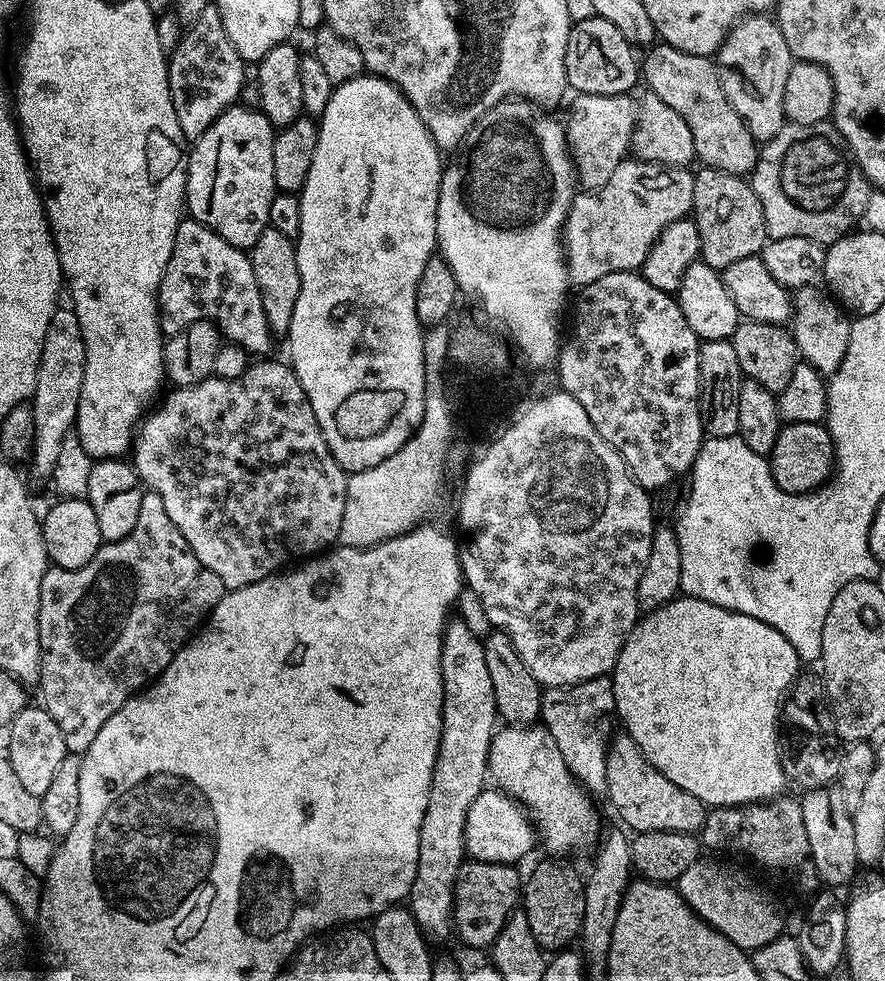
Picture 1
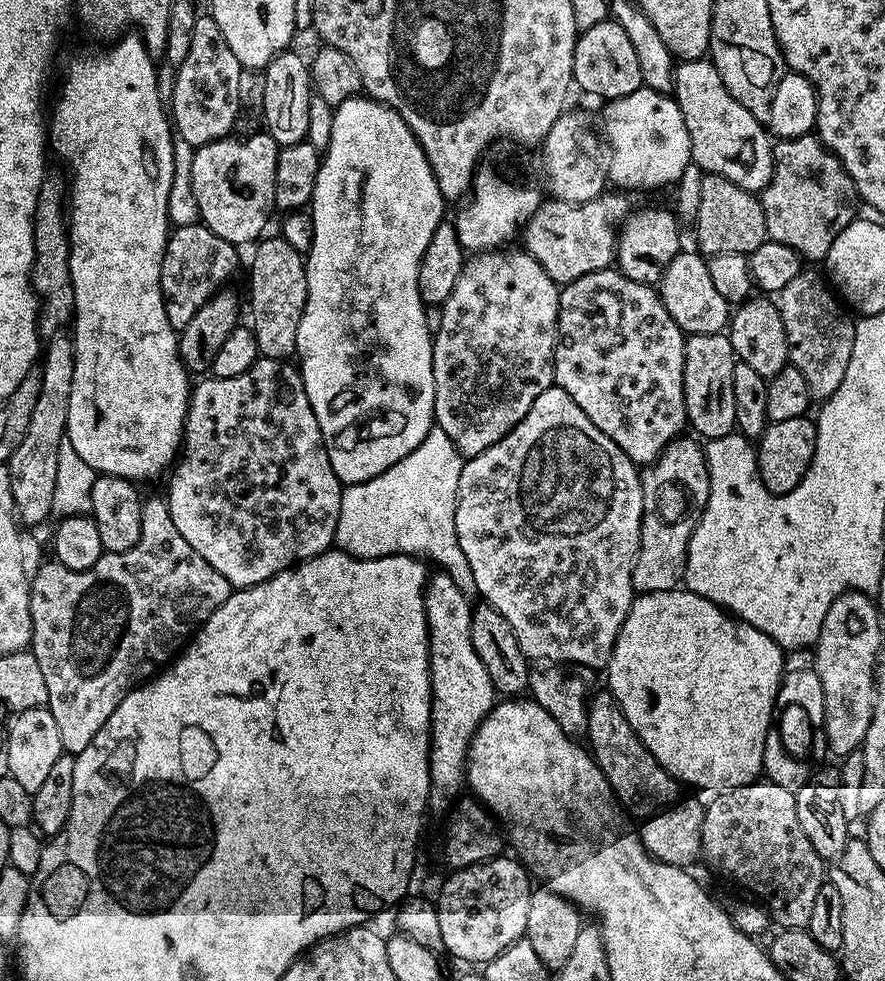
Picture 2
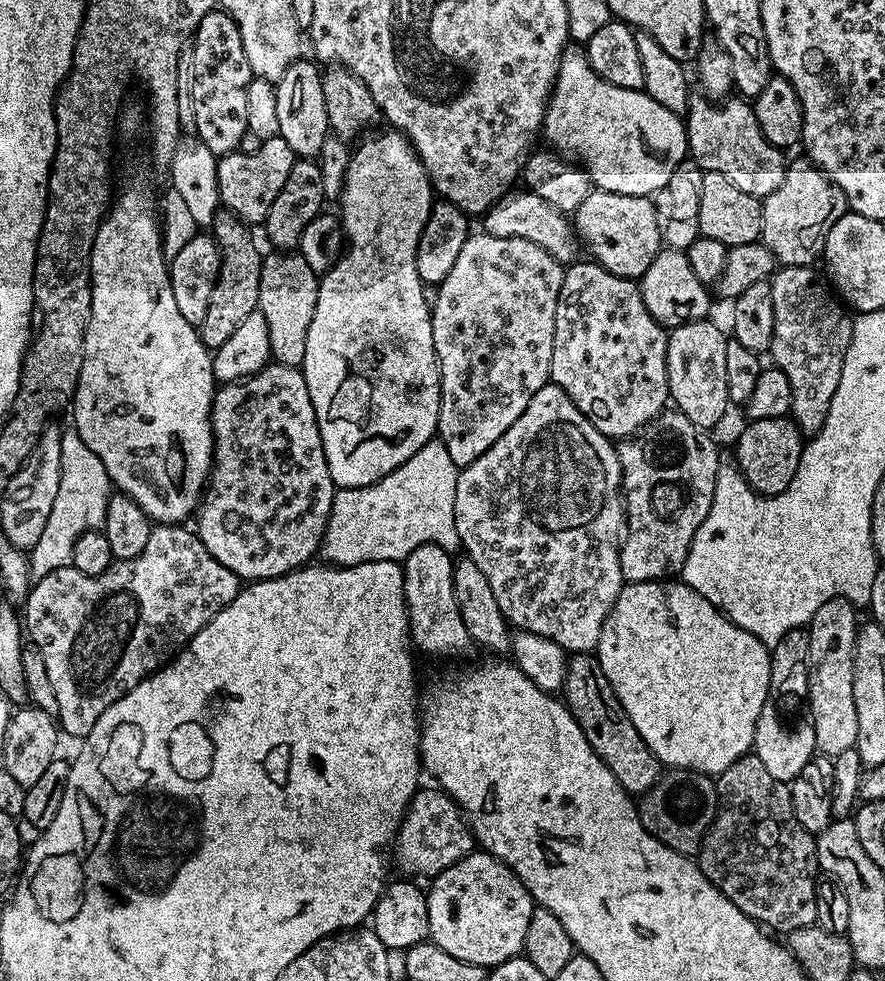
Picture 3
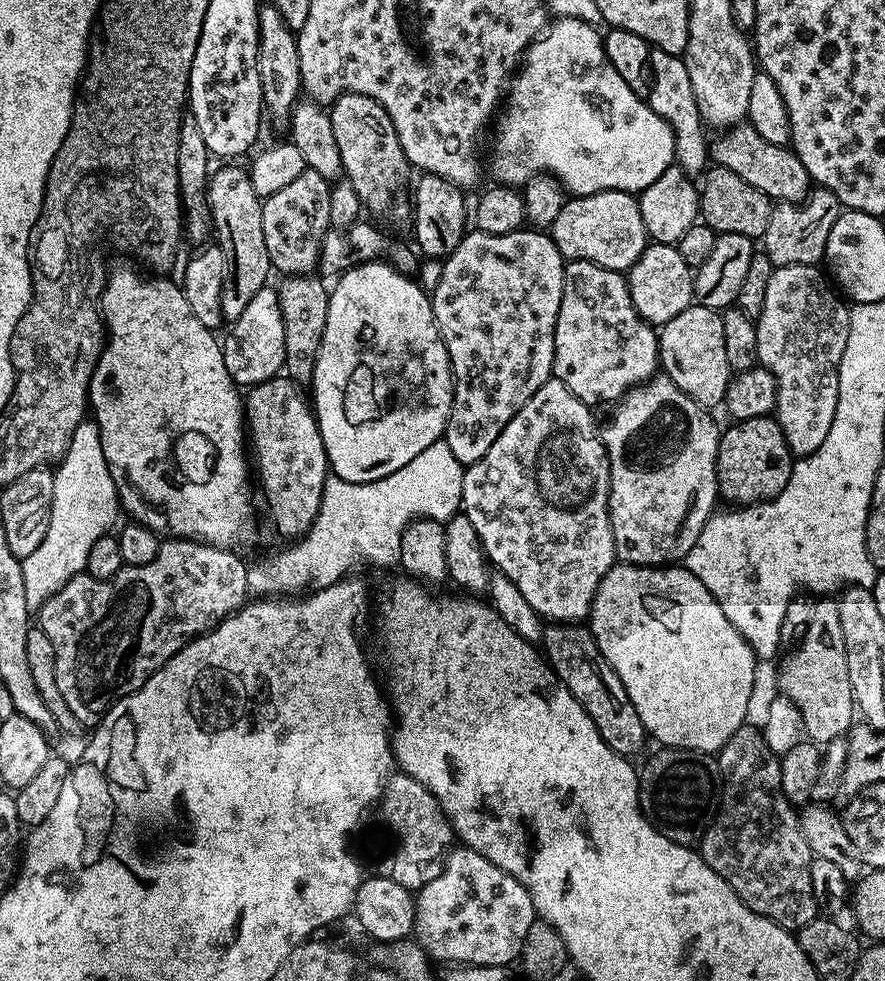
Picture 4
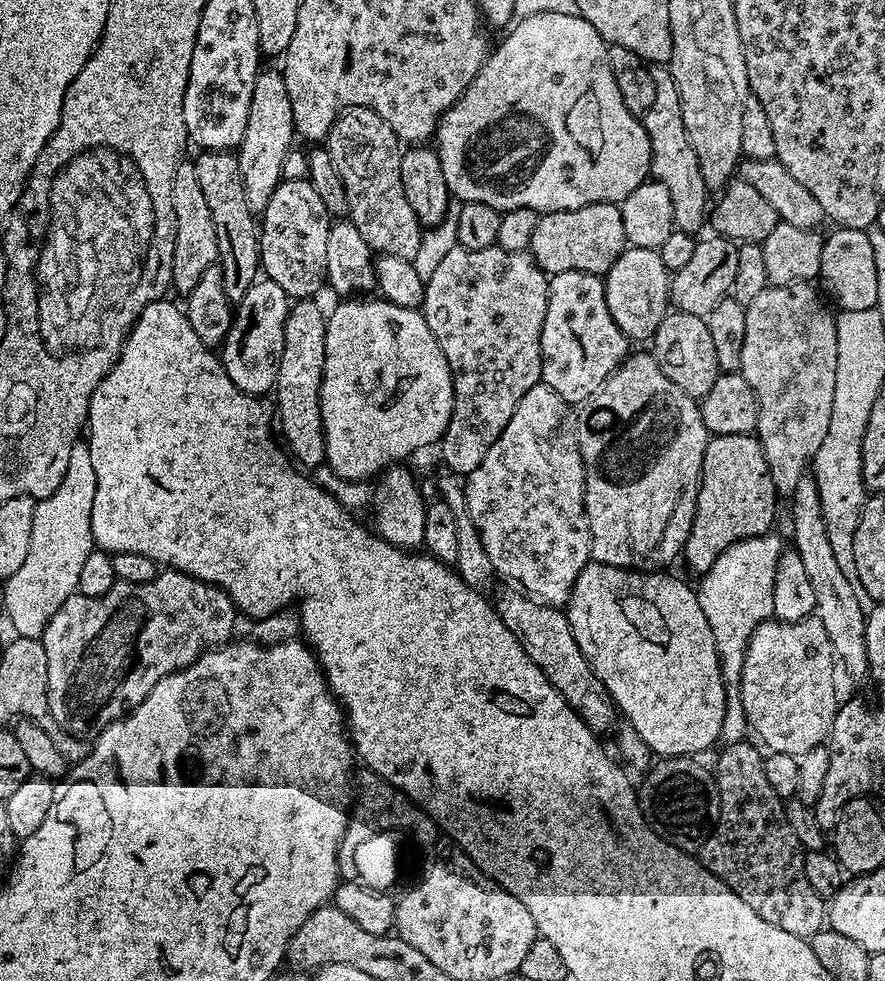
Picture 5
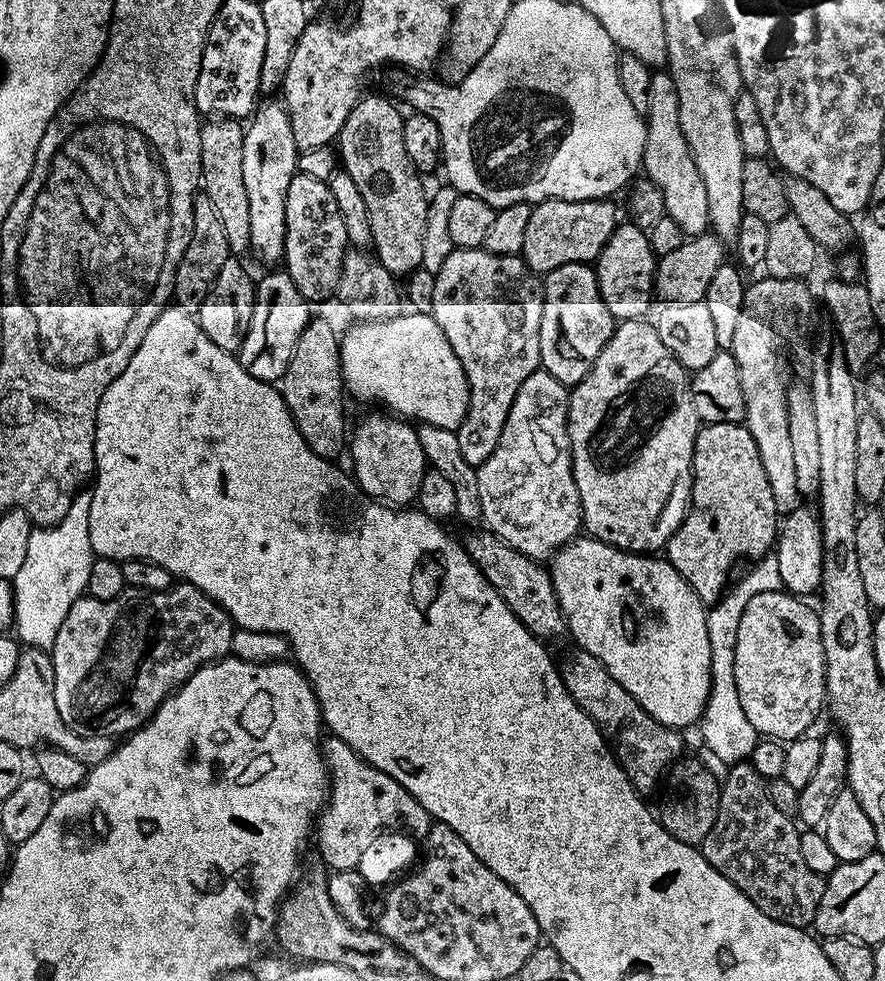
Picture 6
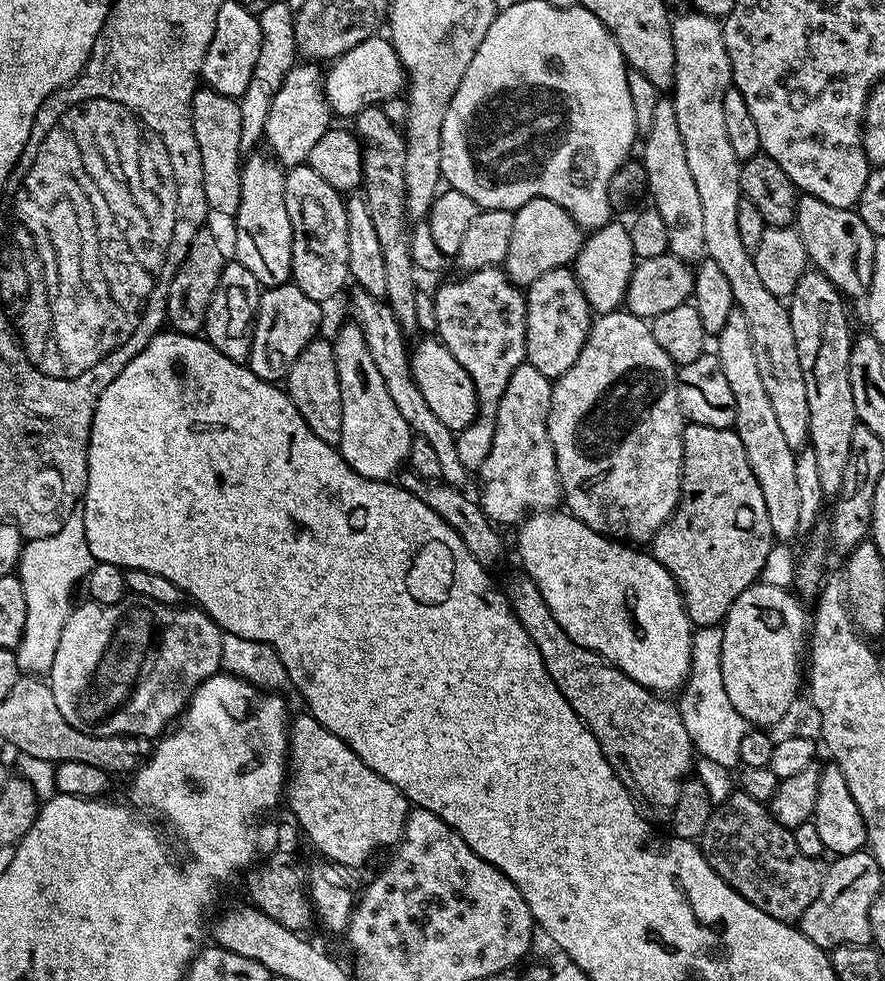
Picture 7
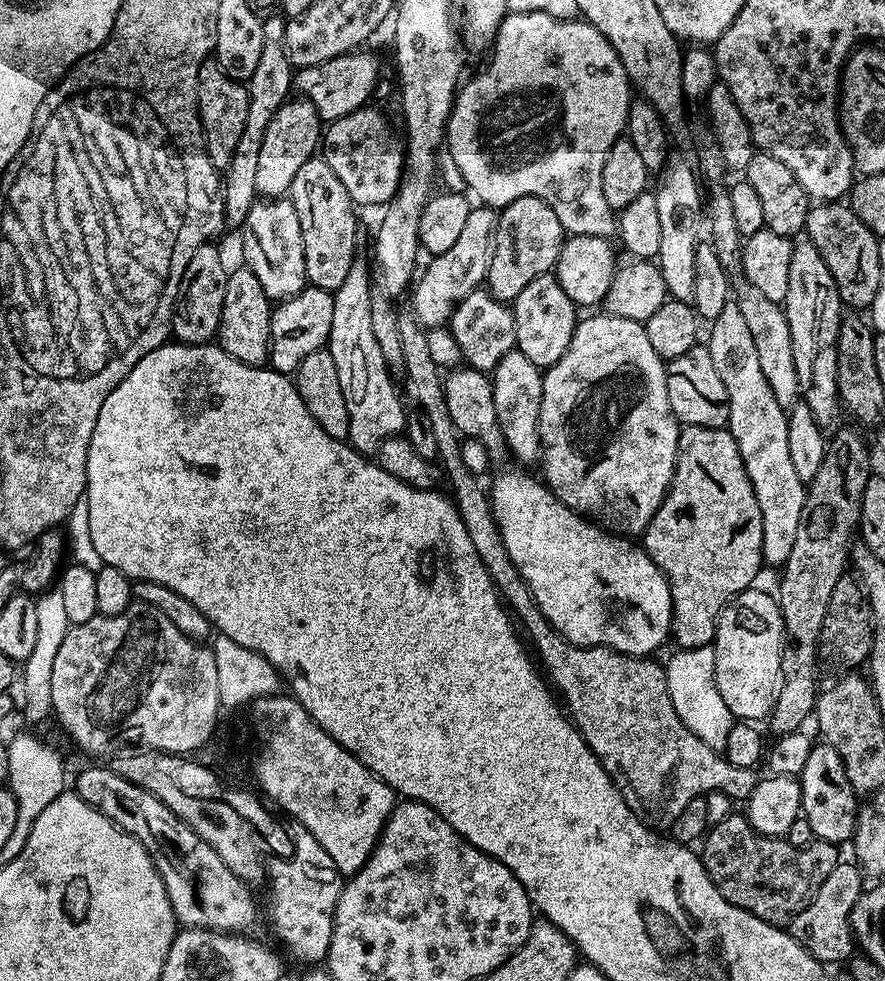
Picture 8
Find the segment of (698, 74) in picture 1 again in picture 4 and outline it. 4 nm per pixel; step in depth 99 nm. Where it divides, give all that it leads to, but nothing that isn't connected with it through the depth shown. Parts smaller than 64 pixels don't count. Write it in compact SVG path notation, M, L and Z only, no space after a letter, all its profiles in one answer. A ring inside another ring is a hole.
M747 122L733 124L731 128L721 131L717 136L720 137L716 141L712 140L710 144L710 160L715 167L725 168L734 174L738 174L738 178L742 178L742 182L754 186L754 190L758 190L763 196L767 196L773 202L801 204L802 201L808 199L810 191L808 172L802 166L795 152L779 144L766 142L756 133L752 124Z

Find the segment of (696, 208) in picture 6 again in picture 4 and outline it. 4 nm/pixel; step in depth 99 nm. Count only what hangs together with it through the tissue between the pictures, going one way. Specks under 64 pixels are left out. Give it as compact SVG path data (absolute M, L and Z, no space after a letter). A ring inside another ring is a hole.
M652 48L648 54L648 66L650 69L650 87L646 102L654 114L667 122L672 131L674 146L676 147L675 163L684 173L703 173L710 160L710 146L706 140L704 142L706 125L698 114L694 102L694 92L690 86L690 76L686 74L683 59L674 54L666 54L662 50Z

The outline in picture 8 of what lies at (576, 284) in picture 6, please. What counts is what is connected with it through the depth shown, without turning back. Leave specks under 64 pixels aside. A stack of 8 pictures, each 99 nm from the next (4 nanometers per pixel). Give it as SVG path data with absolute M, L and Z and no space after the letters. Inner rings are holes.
M549 274L534 278L534 282L528 283L522 294L511 301L510 307L516 331L516 348L526 354L526 358L530 358L536 368L547 370L566 352L566 346L570 344L578 323L577 304L566 298L566 290L562 290L555 275Z

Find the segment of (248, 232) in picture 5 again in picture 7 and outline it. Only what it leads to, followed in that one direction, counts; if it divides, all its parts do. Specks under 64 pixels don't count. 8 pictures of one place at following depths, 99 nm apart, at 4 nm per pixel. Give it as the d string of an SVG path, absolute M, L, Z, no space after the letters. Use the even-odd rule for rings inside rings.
M207 86L197 87L192 95L192 129L202 158L202 182L209 209L215 215L217 212L220 216L235 217L242 198L242 110L239 99L218 94Z

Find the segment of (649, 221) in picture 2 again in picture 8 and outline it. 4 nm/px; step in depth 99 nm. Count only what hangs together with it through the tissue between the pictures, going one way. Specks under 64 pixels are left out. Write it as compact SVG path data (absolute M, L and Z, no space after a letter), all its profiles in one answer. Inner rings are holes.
M527 196L518 198L505 208L499 209L496 218L496 232L492 236L492 257L486 277L487 292L496 300L505 302L515 300L518 294L522 294L522 290L528 283L534 282L534 278L547 276L553 271L560 247L563 246L565 239L566 233L558 222L558 214L554 214L554 210L545 200Z

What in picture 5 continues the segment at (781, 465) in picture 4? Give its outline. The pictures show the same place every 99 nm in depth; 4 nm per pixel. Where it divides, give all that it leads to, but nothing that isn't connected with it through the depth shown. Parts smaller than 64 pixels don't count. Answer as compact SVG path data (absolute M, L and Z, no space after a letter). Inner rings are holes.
M747 431L721 432L713 435L702 449L702 459L698 465L698 481L700 489L696 492L696 509L692 512L692 525L688 528L688 536L683 537L685 560L696 574L708 572L710 566L727 548L744 540L747 536L762 536L769 531L772 519L776 516L776 500L778 493L775 488L774 469L768 465L768 459L759 439Z

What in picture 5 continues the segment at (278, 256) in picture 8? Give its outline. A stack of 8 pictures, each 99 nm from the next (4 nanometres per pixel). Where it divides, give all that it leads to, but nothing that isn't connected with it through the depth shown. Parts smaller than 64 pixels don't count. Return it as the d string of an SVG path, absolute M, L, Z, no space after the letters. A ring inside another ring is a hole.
M265 67L256 75L254 98L250 102L248 129L238 149L246 198L253 213L263 213L274 190L284 179L284 163L289 152L293 151L292 140L294 141L295 131L290 94L286 88L284 73L279 67Z

